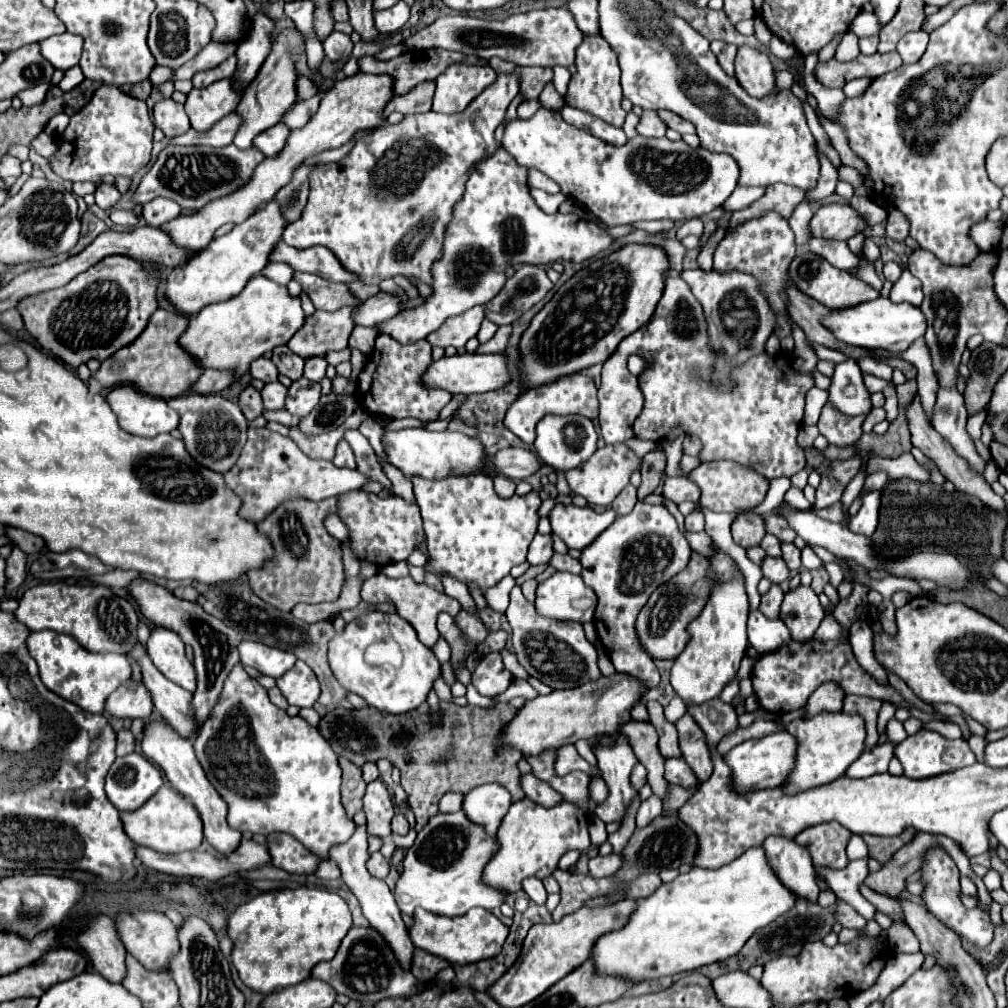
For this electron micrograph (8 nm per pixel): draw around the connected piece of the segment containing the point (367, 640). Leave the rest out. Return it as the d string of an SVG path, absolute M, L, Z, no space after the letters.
M373 611L373 613L359 615L357 619L353 619L351 623L345 625L343 633L335 635L329 641L327 657L329 657L329 667L331 667L333 675L347 691L363 697L367 701L367 705L377 707L387 713L395 713L395 715L417 709L427 699L427 693L431 691L433 681L441 675L441 665L439 665L437 657L433 655L433 651L417 639L417 633L411 627L411 623L405 621L403 617L399 617L397 613Z

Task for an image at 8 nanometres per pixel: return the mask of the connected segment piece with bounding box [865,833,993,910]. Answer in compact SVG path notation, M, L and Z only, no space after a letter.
M917 833L917 837L909 843L909 845L905 845L903 849L899 849L895 855L893 855L893 859L885 865L885 867L881 867L881 871L877 871L877 873L871 873L871 875L867 875L867 879L865 879L865 885L869 885L871 889L875 889L877 893L889 893L891 897L897 897L897 893L901 893L903 889L905 889L905 879L909 877L909 875L913 875L915 871L919 871L921 869L921 865L923 865L923 859L925 859L925 853L927 853L927 849L929 847L941 847L941 849L945 849L947 853L949 853L949 857L957 863L957 867L959 867L959 871L961 871L961 875L965 875L965 877L969 877L971 881L975 881L978 890L979 897L979 907L983 910L989 910L991 904L993 902L990 897L990 893L985 887L982 878L977 877L973 871L971 871L971 865L969 865L969 857L965 857L965 853L961 853L961 849L959 849L959 845L951 839L951 837L945 837L945 835L929 835L929 833Z

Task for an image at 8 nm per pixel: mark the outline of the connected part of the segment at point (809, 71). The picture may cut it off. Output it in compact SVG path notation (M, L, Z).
M811 53L805 57L805 85L807 85L809 93L817 99L817 105L819 105L823 117L833 119L833 115L837 115L837 111L839 111L839 105L843 105L843 101L845 101L845 93L841 89L827 89L813 77L813 69L815 69L817 61L819 61L817 53Z

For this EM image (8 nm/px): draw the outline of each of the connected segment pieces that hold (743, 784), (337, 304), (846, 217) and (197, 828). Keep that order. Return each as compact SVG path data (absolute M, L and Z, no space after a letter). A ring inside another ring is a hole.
M777 731L761 739L747 739L735 745L729 753L725 753L725 761L733 771L733 787L739 793L747 793L767 787L779 787L785 781L785 777L793 771L795 755L797 755L797 739L791 737L787 731Z
M295 273L293 279L303 285L303 293L313 301L315 309L323 309L323 311L333 313L341 307L357 309L357 305L361 303L361 299L357 299L349 291L349 287L343 283L325 281L323 277L313 275L313 273Z
M847 203L821 205L811 219L811 235L837 241L847 241L855 233L861 233L865 227L867 221Z
M163 785L141 809L135 809L133 813L121 813L121 821L125 833L135 845L157 849L161 853L193 851L203 841L203 825L199 813L169 785Z

